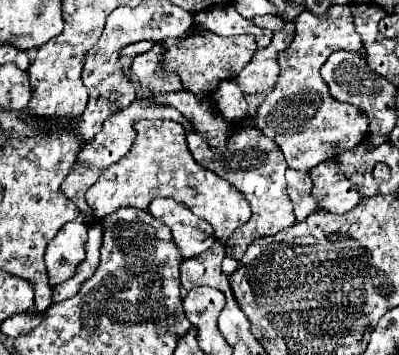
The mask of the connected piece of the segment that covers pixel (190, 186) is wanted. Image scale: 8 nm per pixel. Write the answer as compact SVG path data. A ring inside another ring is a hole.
M141 120L135 124L137 138L119 162L111 164L87 190L87 202L95 208L95 216L103 218L121 206L135 206L145 210L155 198L173 198L185 204L195 216L207 220L219 242L227 242L235 228L251 218L249 202L229 182L201 168L189 154L185 130L171 120Z

